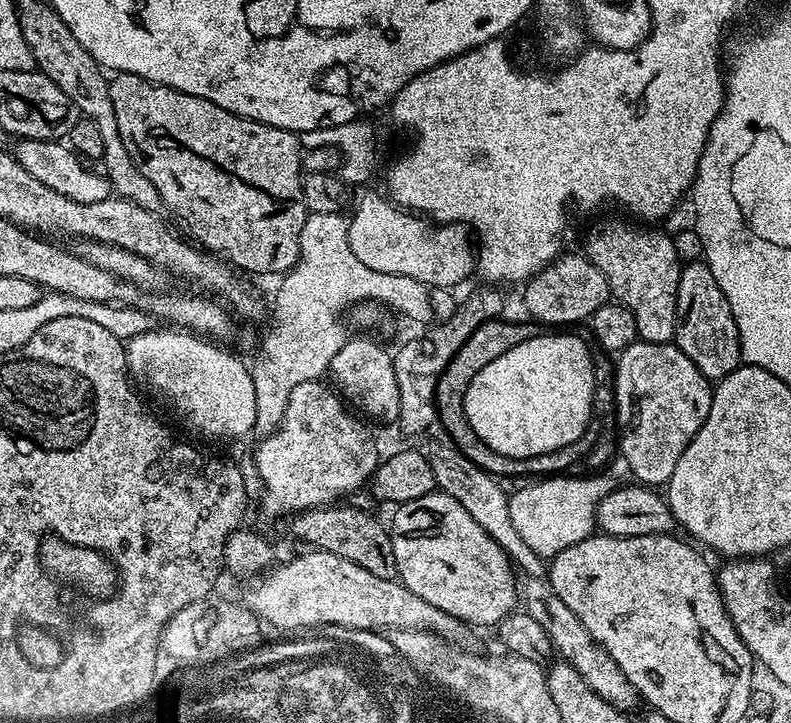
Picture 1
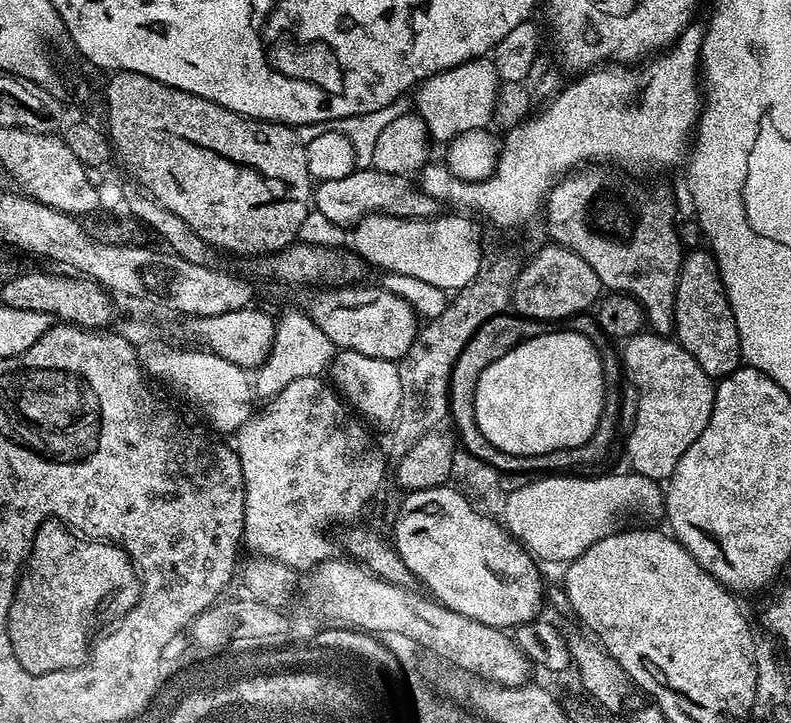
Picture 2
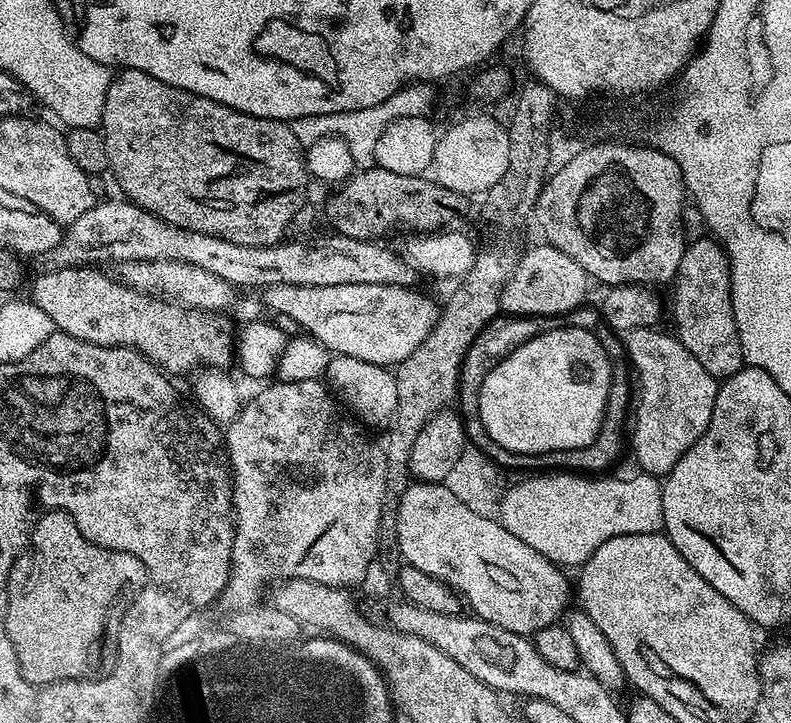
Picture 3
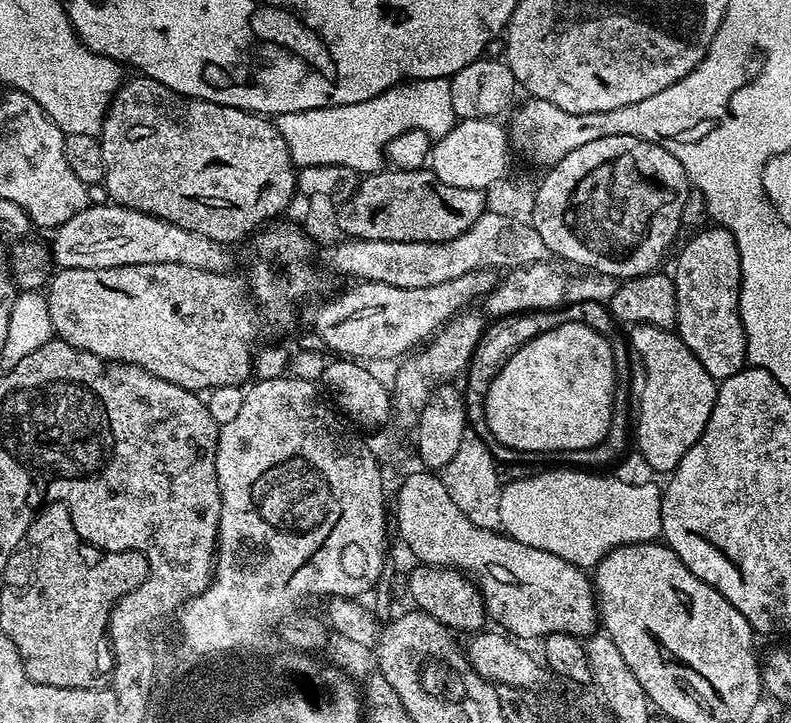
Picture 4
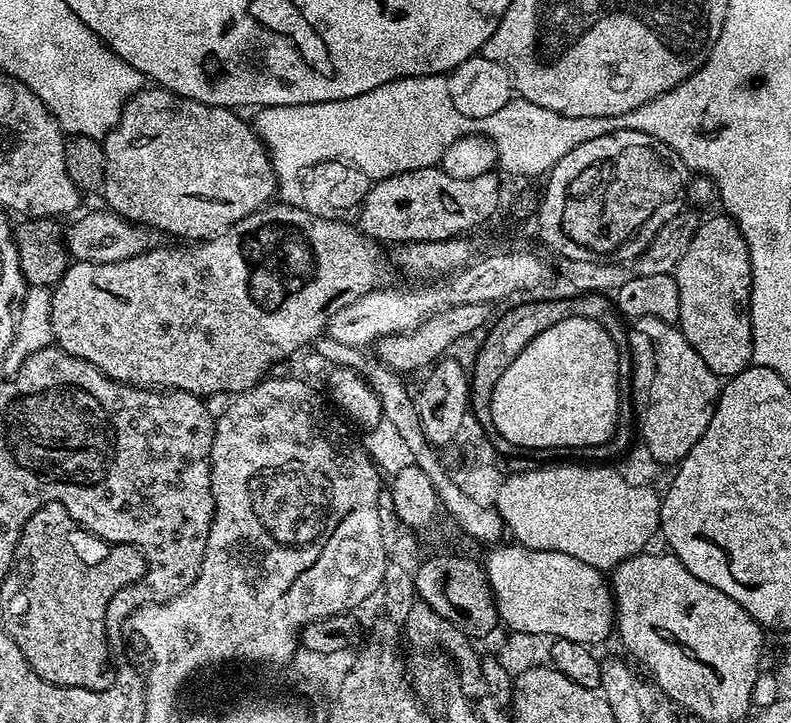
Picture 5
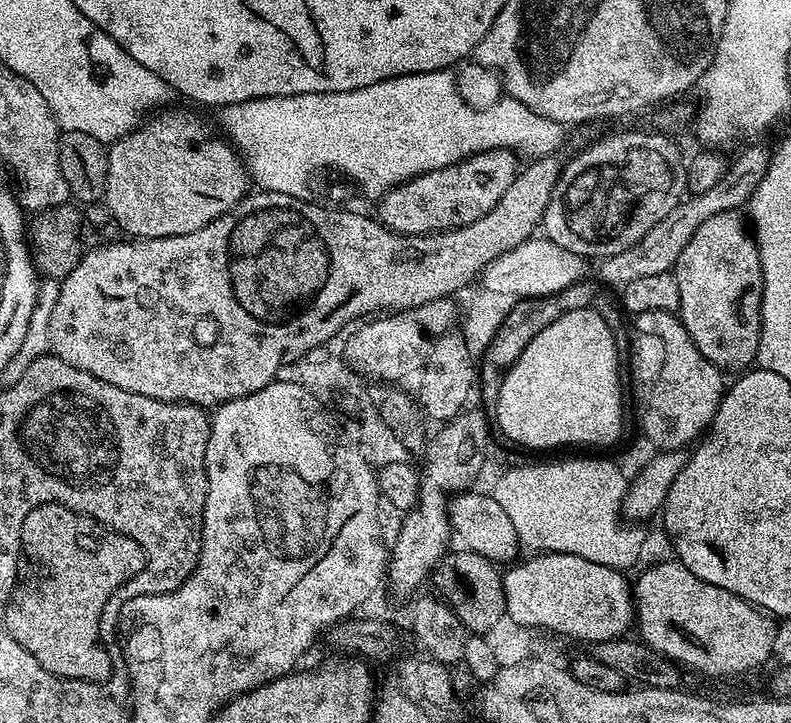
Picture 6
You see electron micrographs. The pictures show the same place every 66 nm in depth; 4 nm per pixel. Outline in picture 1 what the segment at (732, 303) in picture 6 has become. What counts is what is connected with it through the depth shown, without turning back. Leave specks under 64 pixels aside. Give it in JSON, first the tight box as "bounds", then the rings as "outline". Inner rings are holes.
{"bounds":[675,262,741,382],"outline":[[[703,262],[685,263],[678,278],[678,306],[676,307],[675,345],[698,366],[704,377],[715,382],[726,374],[741,367],[740,335],[734,322],[734,314],[730,314],[730,302],[726,302],[726,294],[722,294],[722,286],[714,282],[714,274],[710,274],[710,266]]]}

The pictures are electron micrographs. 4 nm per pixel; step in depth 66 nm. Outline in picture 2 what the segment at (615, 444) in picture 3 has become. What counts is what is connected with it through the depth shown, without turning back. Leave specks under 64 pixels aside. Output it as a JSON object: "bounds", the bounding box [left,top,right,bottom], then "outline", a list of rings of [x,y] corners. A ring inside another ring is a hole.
{"bounds":[449,346,622,474],"outline":[[[464,346],[457,361],[454,362],[453,372],[449,376],[449,410],[450,423],[456,427],[454,431],[455,439],[463,451],[476,459],[480,459],[487,466],[492,467],[498,473],[507,474],[507,472],[532,472],[528,474],[564,474],[569,470],[580,470],[583,464],[596,464],[612,448],[612,443],[616,440],[616,419],[620,416],[620,398],[622,398],[622,388],[604,388],[604,405],[598,426],[594,434],[582,446],[573,448],[563,448],[547,452],[545,456],[515,456],[506,454],[506,450],[498,450],[494,442],[486,442],[486,434],[478,430],[478,418],[474,418],[474,390],[478,386],[478,378],[490,366],[488,360],[498,362],[496,356],[468,356],[468,347]]]}

